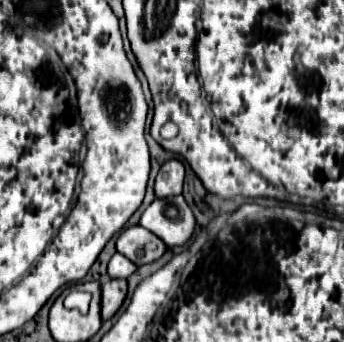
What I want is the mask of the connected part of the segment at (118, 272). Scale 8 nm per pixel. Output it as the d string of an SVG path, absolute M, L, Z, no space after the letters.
M114 253L114 255L112 255L112 259L110 259L110 263L108 263L108 275L110 275L112 279L126 279L126 277L130 277L134 271L136 271L136 265L134 265L130 259L126 259L126 257L120 255L120 253Z

